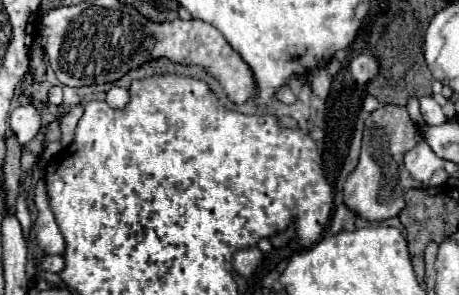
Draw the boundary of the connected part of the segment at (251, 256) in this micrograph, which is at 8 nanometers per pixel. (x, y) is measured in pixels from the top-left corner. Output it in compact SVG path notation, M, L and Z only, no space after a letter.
M247 248L247 250L239 250L233 258L233 268L237 274L241 274L243 278L253 276L253 272L257 270L257 266L261 264L263 254L259 252L259 248Z

